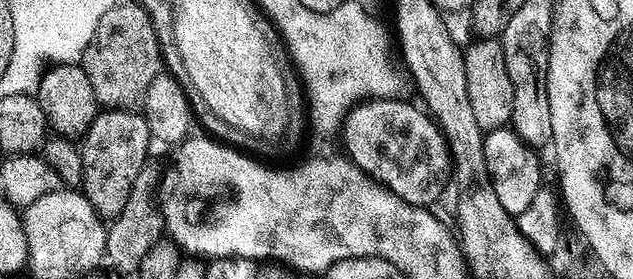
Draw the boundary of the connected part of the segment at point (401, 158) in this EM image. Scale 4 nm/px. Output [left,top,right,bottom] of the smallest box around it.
[343,98,452,208]

